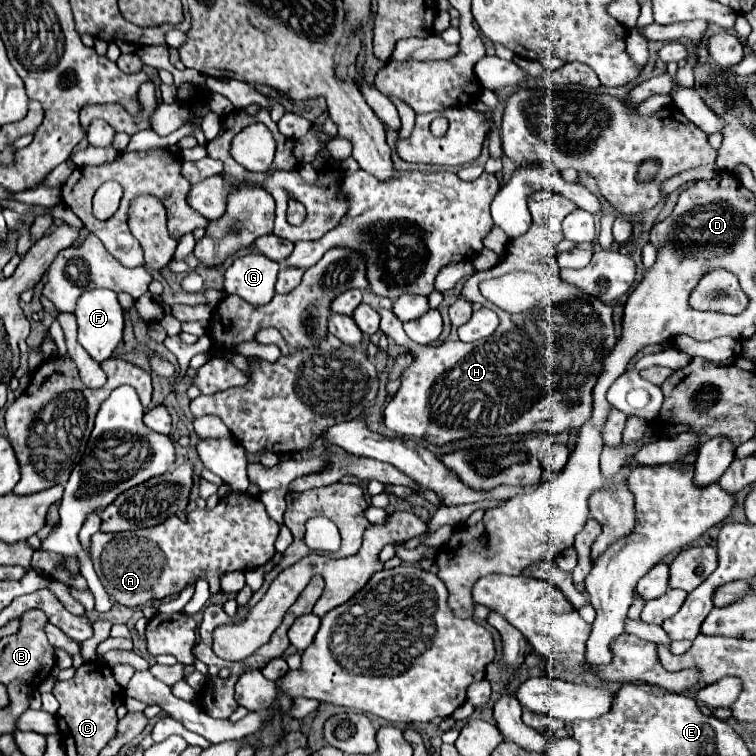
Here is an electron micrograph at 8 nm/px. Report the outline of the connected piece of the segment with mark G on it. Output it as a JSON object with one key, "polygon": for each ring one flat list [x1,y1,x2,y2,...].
{"polygon":[[248,254,236,258,234,264,224,274,224,292,238,294,252,306,264,306,274,296,278,262,262,254]]}

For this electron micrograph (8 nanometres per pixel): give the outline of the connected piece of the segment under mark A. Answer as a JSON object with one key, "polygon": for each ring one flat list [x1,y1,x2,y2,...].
{"polygon":[[230,492,228,496,220,498,218,506,212,510,194,510,188,512,186,522,178,520,178,516,170,516,162,524,154,528,144,528,144,530,134,530,134,532,96,532,92,536,92,562,94,570,106,588,106,592,112,596,116,604,124,606,140,606,152,600,162,600,166,596,178,594,184,590,184,586,190,582,190,578,198,578,202,572,210,576,210,590,218,592,220,586,220,576,224,572,232,570,254,570,256,566,264,566,266,562,272,560,276,554,274,542,278,536,278,524,266,514,264,504,250,494,240,494,240,492]]}

